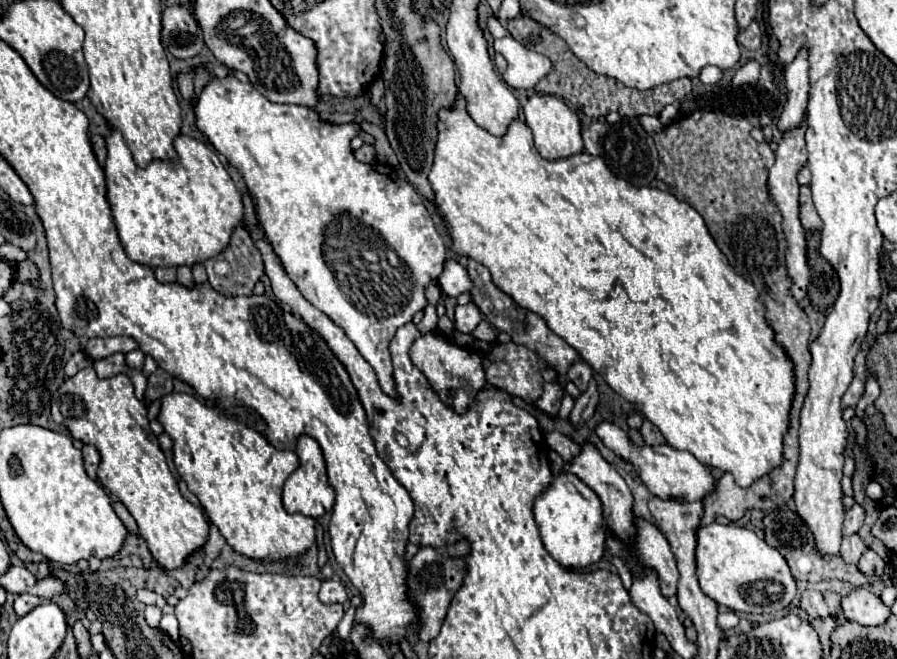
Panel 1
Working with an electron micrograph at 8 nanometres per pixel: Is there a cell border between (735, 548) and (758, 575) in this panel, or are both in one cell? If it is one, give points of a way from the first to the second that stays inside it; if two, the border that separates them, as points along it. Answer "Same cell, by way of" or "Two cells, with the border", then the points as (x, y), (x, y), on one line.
Same cell, by way of (742, 566)

